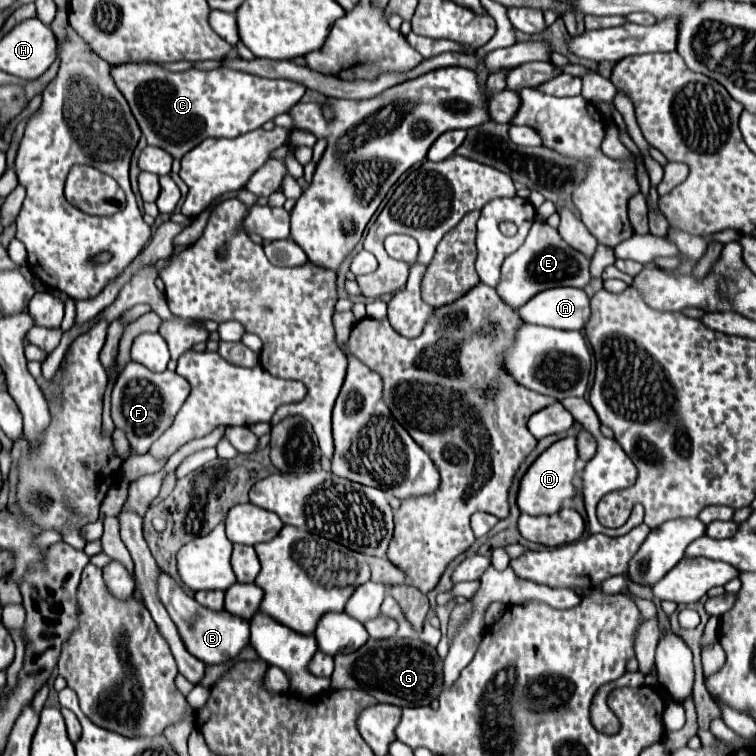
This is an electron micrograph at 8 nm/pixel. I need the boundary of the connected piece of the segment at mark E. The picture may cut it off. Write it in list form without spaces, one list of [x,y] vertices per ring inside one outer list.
[[[534,221],[524,245],[504,261],[500,285],[496,285],[496,293],[508,307],[520,309],[530,297],[534,297],[536,293],[540,293],[544,289],[562,287],[562,285],[584,287],[590,281],[588,269],[590,269],[588,257],[568,249],[568,245],[560,237],[560,233],[556,229],[552,229],[548,223]]]

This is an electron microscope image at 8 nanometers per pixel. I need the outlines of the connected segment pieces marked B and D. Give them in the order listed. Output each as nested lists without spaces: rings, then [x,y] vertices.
[[[160,573],[158,577],[158,593],[160,599],[164,603],[164,607],[168,609],[174,625],[178,627],[178,633],[188,649],[188,653],[192,653],[196,659],[214,665],[214,663],[226,663],[228,659],[236,657],[244,645],[248,645],[248,637],[250,637],[250,625],[248,621],[230,615],[228,611],[212,611],[212,609],[202,609],[196,599],[188,597],[170,575]]]
[[[564,437],[556,443],[552,443],[538,459],[528,467],[524,473],[520,487],[518,487],[518,497],[516,505],[522,513],[528,515],[550,515],[560,509],[560,503],[564,499],[574,497],[574,487],[572,487],[572,477],[574,477],[574,463],[576,463],[576,439],[574,437]]]

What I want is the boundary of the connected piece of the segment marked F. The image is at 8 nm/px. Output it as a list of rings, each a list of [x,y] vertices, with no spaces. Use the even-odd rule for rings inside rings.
[[[130,361],[124,371],[118,375],[114,391],[112,391],[112,419],[114,425],[126,431],[130,447],[142,455],[150,449],[150,445],[172,425],[178,409],[186,401],[190,393],[190,385],[176,371],[154,373],[140,363]],[[130,381],[148,381],[148,383],[130,383]]]

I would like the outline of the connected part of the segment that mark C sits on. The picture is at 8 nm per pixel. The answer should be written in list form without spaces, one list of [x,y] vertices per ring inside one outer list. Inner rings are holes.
[[[126,63],[112,67],[116,87],[126,97],[148,145],[182,159],[208,137],[238,137],[262,127],[280,113],[288,113],[304,95],[304,85],[286,79],[262,79],[244,71],[218,67],[212,71],[168,71],[150,63]]]

